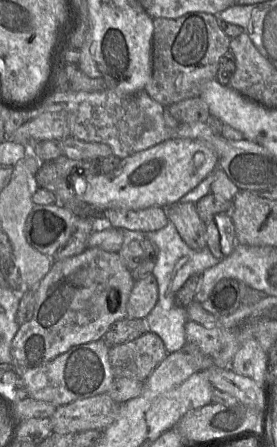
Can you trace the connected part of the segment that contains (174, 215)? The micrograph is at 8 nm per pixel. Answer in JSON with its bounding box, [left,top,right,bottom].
[165,202,207,250]

